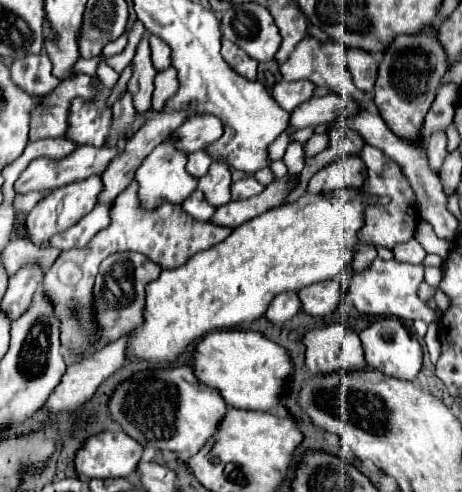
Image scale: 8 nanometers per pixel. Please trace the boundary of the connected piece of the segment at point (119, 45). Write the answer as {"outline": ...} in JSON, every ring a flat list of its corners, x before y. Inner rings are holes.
{"outline":[[122,34,118,40,110,42,110,44,108,44,108,46,102,50,104,58,110,58,110,56,116,56,116,54,120,54,120,52,126,48,126,44,128,44,128,38,126,38,126,34]]}

